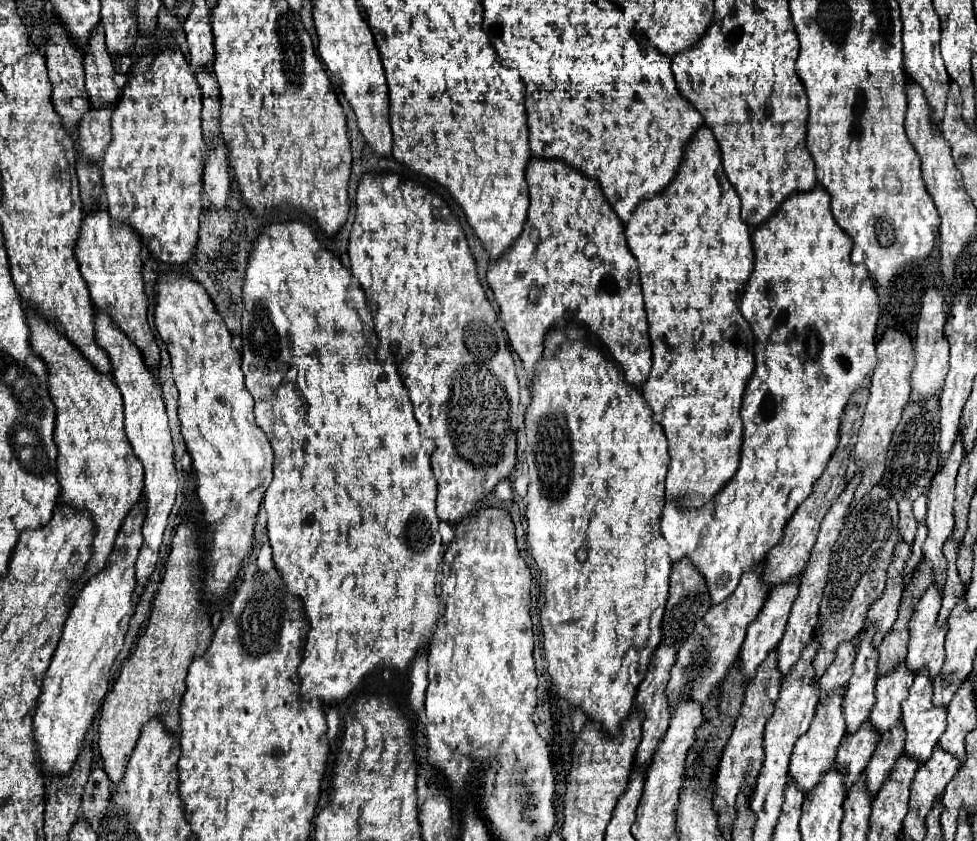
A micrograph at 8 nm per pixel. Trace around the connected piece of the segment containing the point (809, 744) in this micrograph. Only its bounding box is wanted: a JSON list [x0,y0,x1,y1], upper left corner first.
[789,690,845,794]

